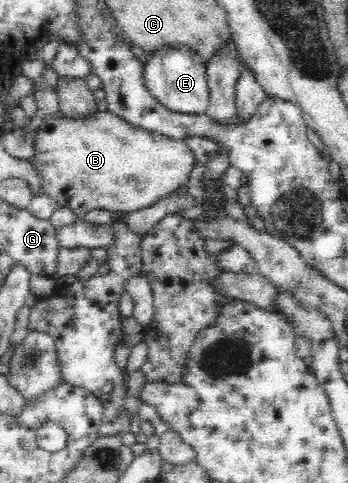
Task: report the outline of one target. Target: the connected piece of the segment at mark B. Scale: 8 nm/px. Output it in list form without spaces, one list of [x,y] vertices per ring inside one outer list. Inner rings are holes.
[[[98,111],[87,119],[64,119],[60,112],[43,120],[36,138],[36,155],[29,161],[42,175],[42,192],[51,196],[59,207],[71,208],[80,218],[94,209],[134,212],[154,204],[176,190],[186,188],[190,172],[198,164],[183,140],[161,136],[132,126],[110,111]]]

